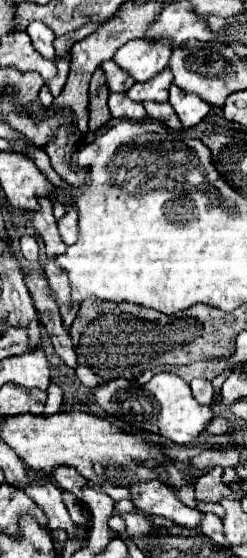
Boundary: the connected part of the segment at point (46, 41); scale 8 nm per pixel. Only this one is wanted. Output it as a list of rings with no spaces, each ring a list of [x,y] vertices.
[[[32,21],[32,25],[28,25],[26,29],[30,33],[30,39],[34,43],[34,47],[42,53],[44,59],[54,59],[54,33],[52,29],[48,29],[48,25],[44,25],[42,21]]]

